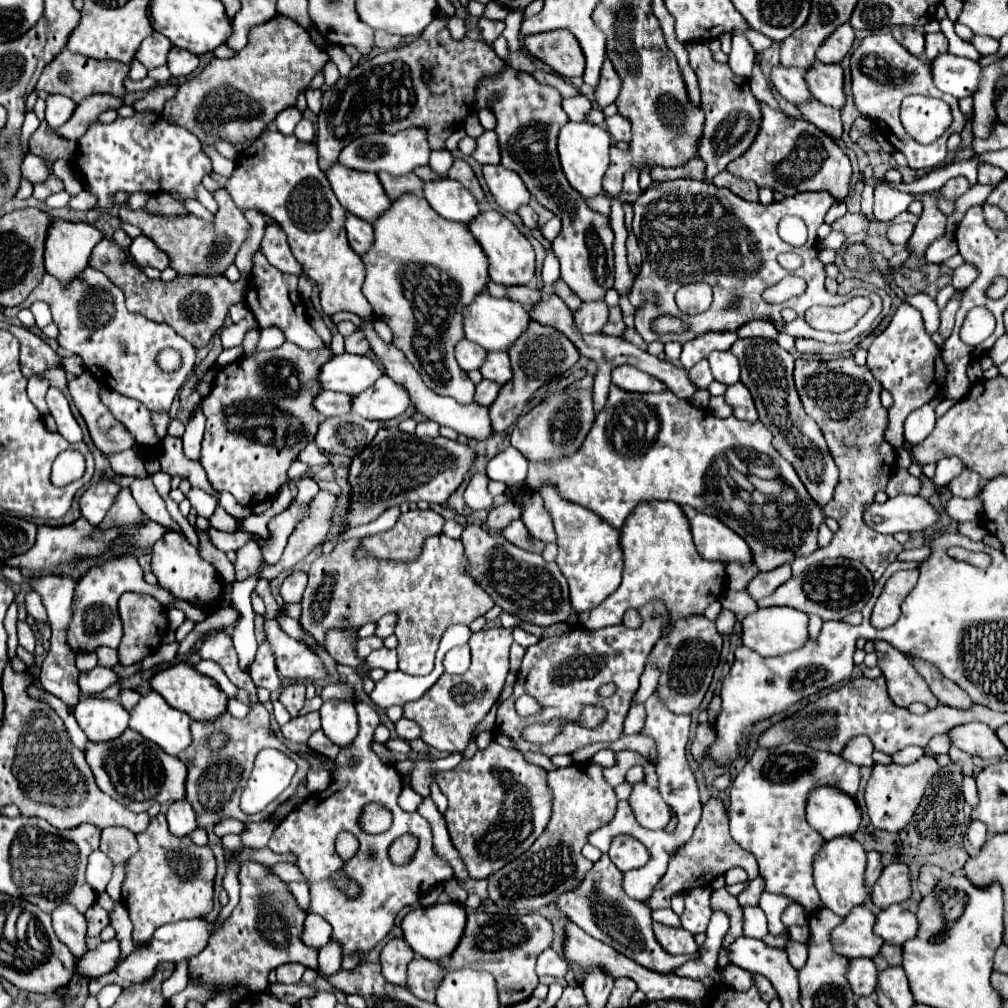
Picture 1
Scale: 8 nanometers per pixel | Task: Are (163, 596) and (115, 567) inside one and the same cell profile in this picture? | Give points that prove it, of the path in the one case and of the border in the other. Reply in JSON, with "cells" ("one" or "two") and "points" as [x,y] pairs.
{"cells":"one","points":[[148,588],[127,572]]}

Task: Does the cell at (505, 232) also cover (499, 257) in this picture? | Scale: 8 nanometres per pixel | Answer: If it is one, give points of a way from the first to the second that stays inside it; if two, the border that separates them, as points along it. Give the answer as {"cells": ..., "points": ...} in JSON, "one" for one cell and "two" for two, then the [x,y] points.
{"cells":"one","points":[[492,251]]}

